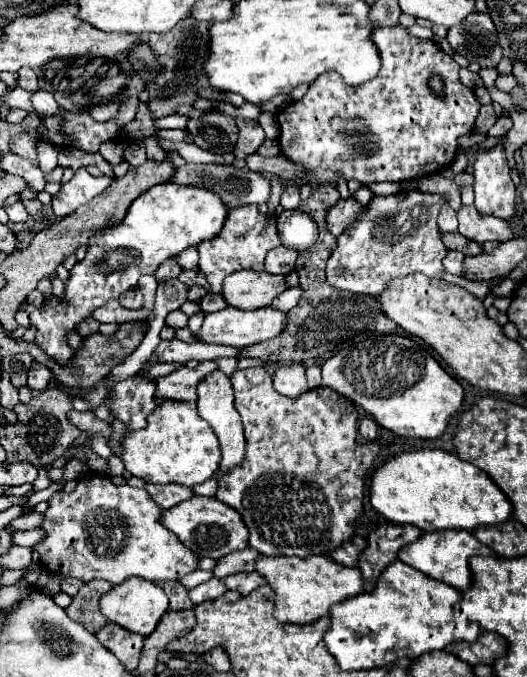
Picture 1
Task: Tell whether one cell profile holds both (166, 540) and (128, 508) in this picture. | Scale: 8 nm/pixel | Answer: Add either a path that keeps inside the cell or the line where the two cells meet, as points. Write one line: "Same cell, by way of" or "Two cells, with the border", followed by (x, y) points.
Same cell, by way of (152, 530)

